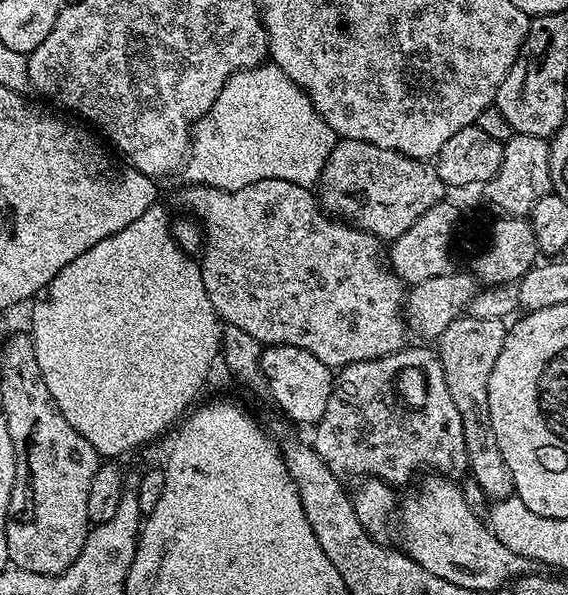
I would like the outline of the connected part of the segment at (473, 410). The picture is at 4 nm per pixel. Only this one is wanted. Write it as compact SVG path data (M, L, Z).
M464 315L451 322L437 340L438 359L443 365L447 389L451 389L451 401L455 401L459 417L463 421L463 441L467 445L469 458L468 474L473 475L478 489L489 501L506 499L514 494L513 478L503 461L503 455L499 453L487 405L487 385L491 369L495 369L495 361L502 352L507 331L504 320L484 321Z

